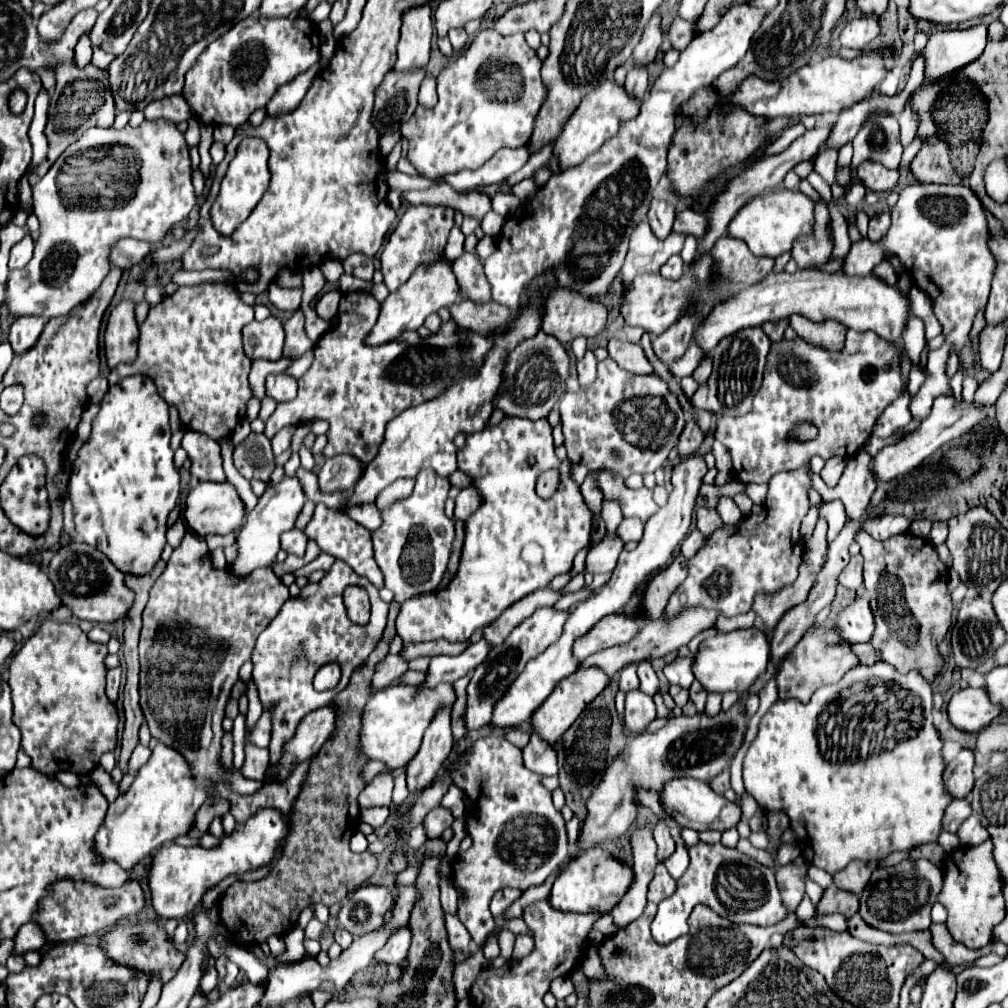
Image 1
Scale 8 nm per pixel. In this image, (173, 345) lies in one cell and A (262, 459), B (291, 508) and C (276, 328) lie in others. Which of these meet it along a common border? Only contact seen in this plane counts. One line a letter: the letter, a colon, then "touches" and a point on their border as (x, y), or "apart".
A: touches (236, 468)
B: touches (252, 508)
C: touches (242, 342)

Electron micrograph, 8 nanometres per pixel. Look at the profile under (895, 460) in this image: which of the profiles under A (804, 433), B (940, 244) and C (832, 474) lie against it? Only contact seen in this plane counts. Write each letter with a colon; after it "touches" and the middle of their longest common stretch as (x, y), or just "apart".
A: apart
B: touches (933, 403)
C: apart

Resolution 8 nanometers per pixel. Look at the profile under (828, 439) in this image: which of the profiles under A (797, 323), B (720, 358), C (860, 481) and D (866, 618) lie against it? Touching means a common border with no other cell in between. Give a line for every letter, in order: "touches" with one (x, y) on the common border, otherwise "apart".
A: touches (821, 344)
B: touches (756, 392)
C: touches (854, 452)
D: apart

